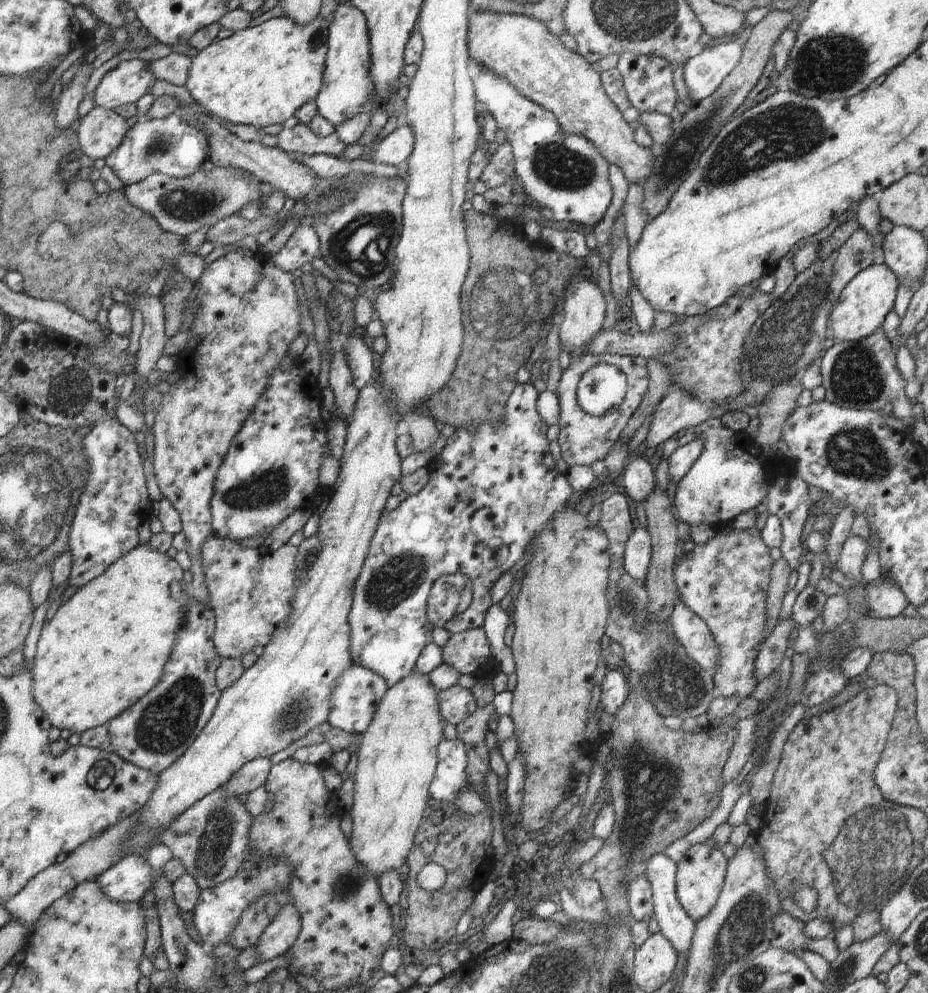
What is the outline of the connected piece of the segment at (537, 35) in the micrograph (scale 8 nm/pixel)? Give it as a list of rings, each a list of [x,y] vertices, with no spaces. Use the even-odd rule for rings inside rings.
[[[470,1],[467,43],[470,59],[478,66],[490,68],[506,78],[522,96],[552,111],[558,124],[566,131],[584,136],[600,152],[608,164],[616,164],[628,184],[644,184],[652,172],[654,155],[651,148],[642,148],[634,140],[633,129],[610,100],[600,75],[552,34],[544,22],[518,14],[480,12]]]

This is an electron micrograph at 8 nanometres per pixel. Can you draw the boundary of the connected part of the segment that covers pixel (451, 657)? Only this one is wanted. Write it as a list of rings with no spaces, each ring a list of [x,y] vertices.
[[[482,626],[452,633],[441,650],[441,662],[458,674],[470,675],[477,681],[491,682],[496,675],[496,661]]]

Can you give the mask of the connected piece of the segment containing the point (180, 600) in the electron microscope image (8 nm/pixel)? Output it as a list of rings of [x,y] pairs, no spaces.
[[[149,543],[138,545],[116,560],[98,578],[79,588],[76,594],[59,606],[51,620],[43,624],[31,675],[34,700],[52,727],[82,733],[106,725],[158,684],[172,646],[178,634],[182,634],[180,628],[190,602],[188,584],[182,575],[182,567],[166,553],[154,550]]]

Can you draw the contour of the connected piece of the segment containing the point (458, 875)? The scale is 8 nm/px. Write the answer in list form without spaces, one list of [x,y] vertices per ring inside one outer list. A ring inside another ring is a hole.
[[[458,813],[450,817],[442,819],[440,824],[432,824],[428,817],[422,818],[420,821],[418,832],[414,836],[415,847],[408,854],[407,864],[409,866],[409,877],[407,879],[408,886],[404,889],[408,891],[408,908],[406,909],[406,924],[400,932],[401,942],[404,947],[419,948],[428,953],[441,953],[448,948],[448,941],[452,936],[456,936],[456,924],[462,918],[462,914],[470,908],[476,893],[489,881],[488,876],[492,874],[495,864],[494,848],[492,848],[492,821],[490,815],[478,813],[476,815],[464,814],[460,816]],[[434,836],[437,839],[437,846],[433,852],[426,853],[420,847],[424,838]],[[436,863],[442,866],[446,871],[444,886],[439,891],[425,891],[420,888],[417,883],[417,872],[424,868],[425,864]]]

